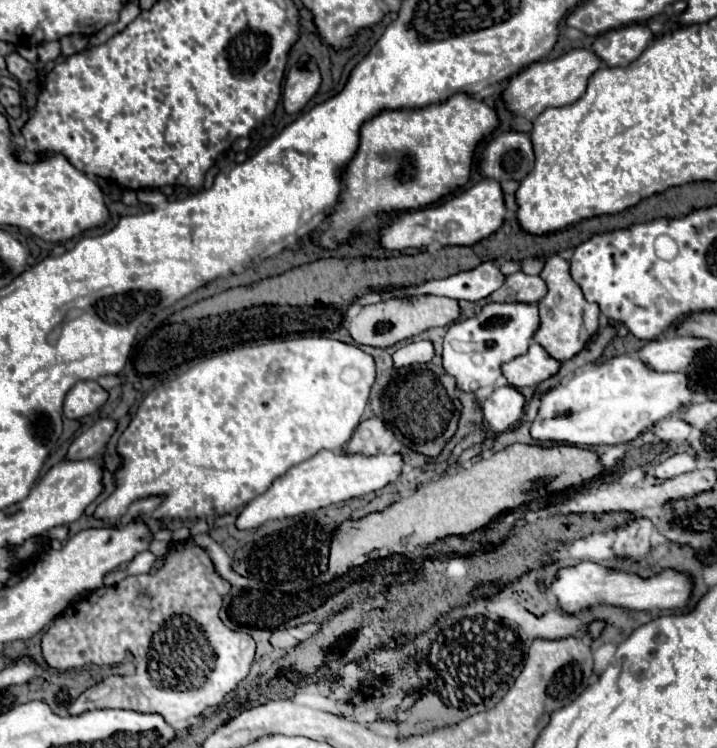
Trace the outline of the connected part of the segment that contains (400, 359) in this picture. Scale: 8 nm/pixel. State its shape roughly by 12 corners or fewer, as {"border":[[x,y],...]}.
{"border":[[431,340],[409,342],[393,354],[393,368],[433,360]]}

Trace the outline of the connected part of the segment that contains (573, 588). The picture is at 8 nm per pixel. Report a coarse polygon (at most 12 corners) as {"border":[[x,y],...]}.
{"border":[[595,562],[561,568],[549,592],[565,612],[593,604],[669,610],[691,580],[663,570],[645,580]]}

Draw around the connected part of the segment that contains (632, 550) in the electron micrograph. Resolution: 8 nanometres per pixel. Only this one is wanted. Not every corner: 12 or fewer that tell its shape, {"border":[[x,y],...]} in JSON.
{"border":[[635,518],[613,540],[617,558],[641,560],[649,552],[653,524]]}

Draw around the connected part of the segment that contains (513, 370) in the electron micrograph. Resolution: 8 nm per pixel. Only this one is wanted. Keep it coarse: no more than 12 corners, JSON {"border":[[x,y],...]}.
{"border":[[537,342],[503,366],[515,388],[539,386],[561,362]]}

